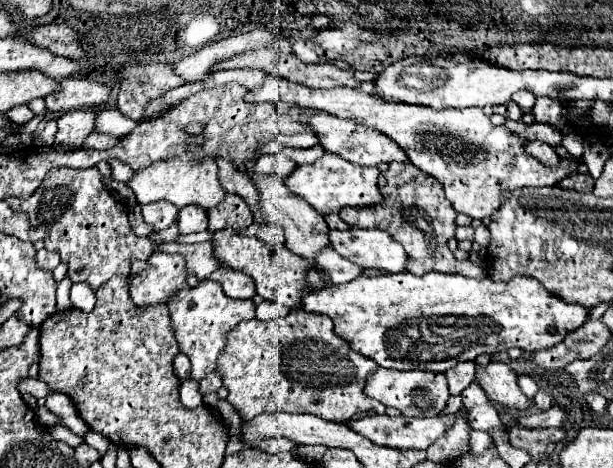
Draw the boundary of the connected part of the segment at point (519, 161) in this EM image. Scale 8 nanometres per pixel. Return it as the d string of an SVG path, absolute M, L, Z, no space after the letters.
M267 75L265 83L259 89L253 89L247 93L245 97L247 101L273 101L273 103L291 103L297 107L313 107L325 113L331 113L335 117L343 117L343 119L351 119L359 125L367 125L371 129L379 129L383 135L391 137L411 159L411 163L419 169L423 169L427 175L435 177L437 181L441 181L441 185L445 187L445 195L447 199L453 203L453 209L459 213L469 215L471 219L485 219L489 217L489 211L495 211L499 205L499 191L511 191L517 187L545 187L545 185L555 185L557 181L561 181L567 175L573 175L577 169L577 163L569 161L569 159L561 159L561 167L559 169L549 169L545 165L541 165L537 159L533 159L531 155L525 153L523 149L523 139L519 139L517 135L513 135L507 127L499 125L493 127L489 117L481 111L481 109L431 109L431 107L423 107L423 105L403 105L403 103L387 103L387 101L379 101L379 97L369 95L361 89L311 89L299 83L291 83L283 77L275 77L275 75Z

